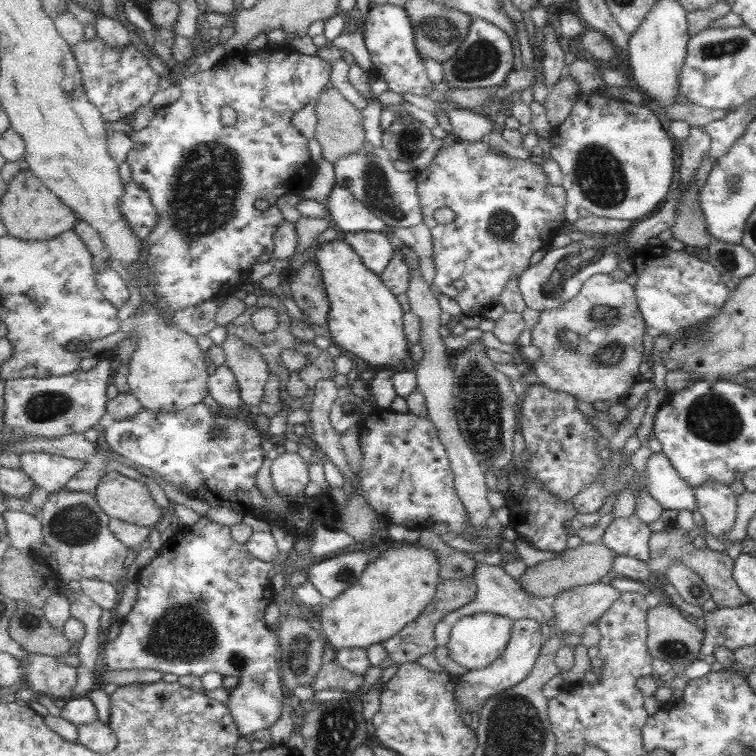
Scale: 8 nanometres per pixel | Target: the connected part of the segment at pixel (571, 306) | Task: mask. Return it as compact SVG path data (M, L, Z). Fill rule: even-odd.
M608 274L590 276L583 283L582 291L553 310L540 313L539 322L531 329L531 339L535 346L542 350L539 361L534 364L534 373L543 386L557 392L565 392L575 396L579 401L609 405L621 402L621 396L627 396L627 390L633 382L640 382L637 366L641 364L643 350L643 323L638 311L637 297L634 287L620 283Z

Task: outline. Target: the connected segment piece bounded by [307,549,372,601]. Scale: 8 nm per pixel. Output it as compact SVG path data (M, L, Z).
M367 550L343 553L308 565L307 577L325 598L334 601L361 578L371 560Z

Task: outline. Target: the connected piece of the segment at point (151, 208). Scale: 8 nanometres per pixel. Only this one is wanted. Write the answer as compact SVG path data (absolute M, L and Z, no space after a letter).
M131 182L127 185L126 194L122 198L121 209L134 233L138 234L140 240L147 241L160 217L151 195L137 183Z

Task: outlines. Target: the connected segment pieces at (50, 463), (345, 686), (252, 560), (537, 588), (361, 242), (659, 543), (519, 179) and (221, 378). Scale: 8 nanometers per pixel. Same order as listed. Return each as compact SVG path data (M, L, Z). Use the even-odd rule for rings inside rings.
M24 453L21 456L22 469L30 476L30 479L35 481L36 487L34 491L25 499L29 499L31 504L37 508L37 515L33 515L36 519L42 518L43 509L46 507L46 502L50 499L50 496L56 492L65 489L67 483L82 470L83 460L71 459L70 457L60 456L52 453Z
M335 660L324 664L319 671L315 682L311 686L317 690L345 690L347 693L355 693L365 680L363 675L352 674L350 670L343 668L342 664Z
M204 515L194 526L180 528L171 536L167 544L164 544L157 551L158 553L155 560L153 560L148 567L145 567L137 578L137 600L132 610L124 619L120 620L120 633L112 640L104 640L100 663L103 664L106 669L160 670L161 672L175 674L177 677L187 676L187 674L194 674L200 677L205 676L207 672L217 672L222 677L236 676L238 678L238 684L229 692L227 706L231 709L231 714L234 716L235 722L238 724L239 730L242 732L243 736L245 737L246 734L253 734L253 732L263 730L263 728L271 728L271 726L281 718L283 703L285 701L285 696L283 696L284 680L281 678L282 666L279 666L279 660L282 660L281 650L279 650L280 642L277 642L277 635L269 630L267 622L265 622L265 612L267 612L269 604L274 602L273 599L277 591L276 585L278 584L278 582L269 578L269 572L274 570L273 563L253 556L246 544L240 543L234 539L229 526L223 526L223 524L213 522L207 515Z
M601 541L594 543L582 543L572 549L561 552L557 557L539 562L534 567L529 567L527 572L517 580L532 595L550 600L559 593L576 590L586 584L599 582L599 578L611 575L610 568L613 566L614 553Z
M384 231L348 232L343 239L362 256L367 268L379 275L390 266L394 258L396 243Z
M673 523L666 524L663 530L659 532L651 531L648 538L648 563L646 567L651 574L657 574L663 577L667 567L676 560L682 562L694 571L697 576L706 584L710 592L710 598L715 602L716 606L735 608L736 606L748 602L748 598L741 592L741 589L735 584L733 580L731 569L733 559L731 559L725 552L718 552L708 549L697 549L693 545L692 539L687 536L684 530L675 527Z
M459 138L455 145L442 147L425 169L417 171L416 180L425 223L433 235L434 261L437 265L434 284L455 300L462 311L486 309L499 303L509 280L513 276L519 278L530 267L533 254L547 249L547 242L551 242L556 234L561 234L568 224L566 188L551 184L542 165L529 159L501 155L487 141L475 143ZM445 207L456 214L451 224L441 224L434 217L438 208ZM457 280L463 280L464 289L455 288Z
M226 364L221 365L211 375L210 396L223 410L235 412L244 408L237 378Z

